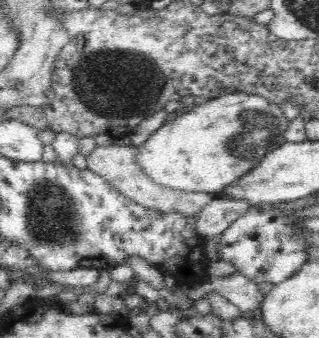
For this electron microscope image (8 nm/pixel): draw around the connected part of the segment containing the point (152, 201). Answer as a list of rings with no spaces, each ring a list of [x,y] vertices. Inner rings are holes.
[[[113,143],[112,146],[96,145],[85,159],[88,169],[104,177],[124,196],[141,204],[144,208],[152,208],[158,212],[177,212],[182,216],[197,216],[206,204],[210,204],[212,200],[221,196],[219,193],[213,195],[207,192],[184,192],[164,187],[152,181],[150,176],[142,171],[142,167],[136,161],[136,154],[138,151],[134,145],[126,146]]]

